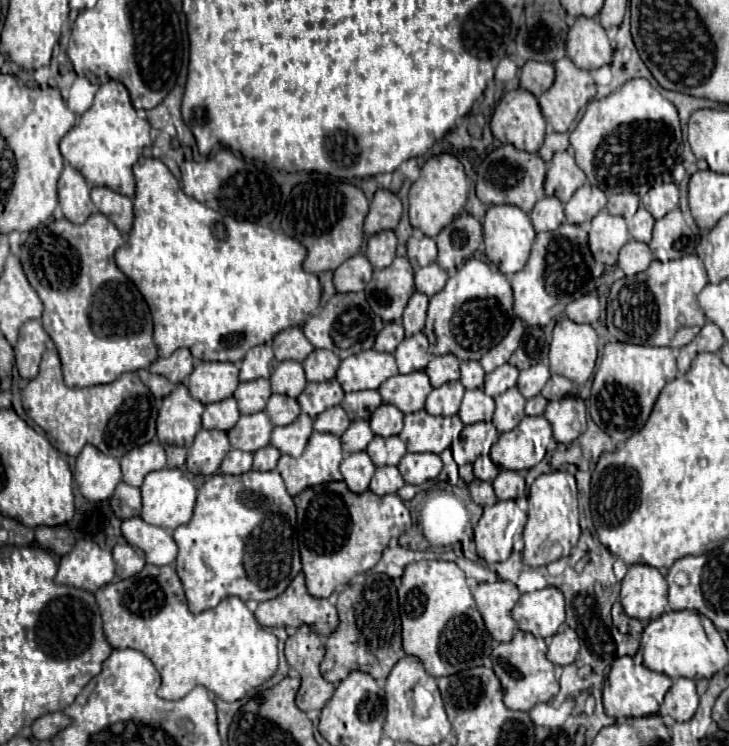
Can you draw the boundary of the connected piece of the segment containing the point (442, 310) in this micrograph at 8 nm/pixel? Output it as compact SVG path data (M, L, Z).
M477 258L467 260L445 284L441 292L437 292L429 300L427 310L427 324L423 328L425 336L429 338L429 352L431 354L455 354L459 360L481 360L485 352L489 352L503 336L507 336L511 324L515 320L513 314L513 288L505 274L501 274L495 266L481 262Z

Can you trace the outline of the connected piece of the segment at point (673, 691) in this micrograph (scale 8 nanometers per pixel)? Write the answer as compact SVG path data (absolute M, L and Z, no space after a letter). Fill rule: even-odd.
M677 678L673 680L673 686L665 694L661 712L667 712L677 722L685 722L691 720L697 706L699 706L699 696L695 692L695 682L689 678Z

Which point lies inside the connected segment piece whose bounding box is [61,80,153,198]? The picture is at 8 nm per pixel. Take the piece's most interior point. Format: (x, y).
(110, 137)

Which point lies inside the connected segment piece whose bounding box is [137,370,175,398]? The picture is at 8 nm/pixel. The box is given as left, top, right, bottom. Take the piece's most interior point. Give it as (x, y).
(160, 386)

